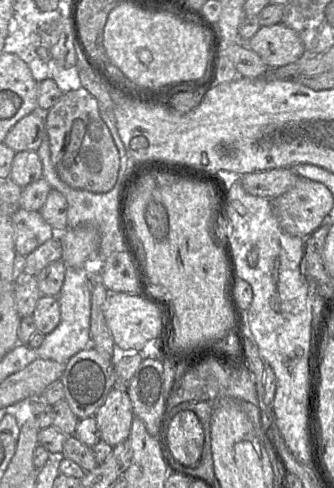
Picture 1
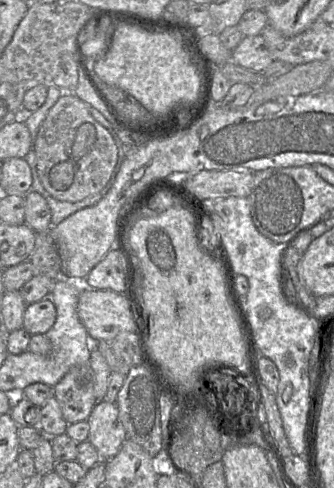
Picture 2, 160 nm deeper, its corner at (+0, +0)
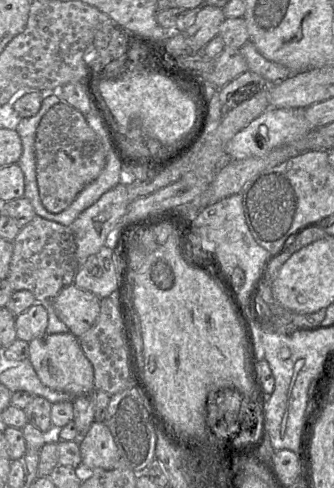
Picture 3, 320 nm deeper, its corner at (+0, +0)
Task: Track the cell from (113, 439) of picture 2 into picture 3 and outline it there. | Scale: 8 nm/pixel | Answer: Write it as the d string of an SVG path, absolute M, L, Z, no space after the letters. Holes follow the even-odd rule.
M94 421L84 437L78 439L82 465L88 469L112 470L120 465L114 438L104 422Z

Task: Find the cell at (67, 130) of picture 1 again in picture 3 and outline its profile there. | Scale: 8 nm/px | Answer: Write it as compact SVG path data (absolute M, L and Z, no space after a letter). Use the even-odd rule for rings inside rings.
M64 101L51 107L40 120L34 147L40 199L46 210L53 214L66 210L106 165L99 136L89 126L85 115Z

